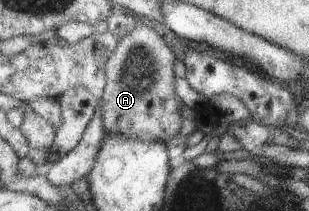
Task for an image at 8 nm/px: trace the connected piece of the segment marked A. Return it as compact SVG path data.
M141 22L122 39L117 45L117 50L106 62L107 86L100 95L103 103L104 129L111 134L119 134L123 138L137 138L141 142L165 142L168 144L173 136L179 135L179 130L183 126L183 120L190 115L185 108L183 101L175 92L175 74L173 74L173 64L178 60L169 50L167 42L163 40L161 34L157 34L152 27Z

